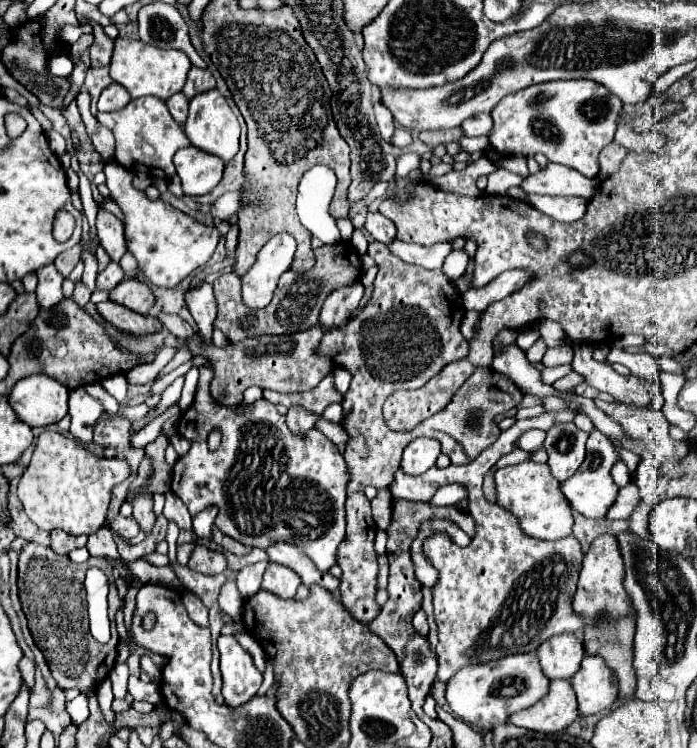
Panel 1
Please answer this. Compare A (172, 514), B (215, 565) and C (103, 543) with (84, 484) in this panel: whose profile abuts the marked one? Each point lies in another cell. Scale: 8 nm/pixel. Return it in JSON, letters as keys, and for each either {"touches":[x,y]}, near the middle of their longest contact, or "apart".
{"A":"apart","B":"apart","C":{"touches":[94,532]}}

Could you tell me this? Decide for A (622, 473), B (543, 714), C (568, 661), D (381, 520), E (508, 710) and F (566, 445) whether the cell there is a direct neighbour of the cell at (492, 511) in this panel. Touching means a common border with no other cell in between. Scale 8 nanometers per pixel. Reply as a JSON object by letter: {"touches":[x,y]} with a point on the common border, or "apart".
{"A":"apart","B":"apart","C":{"touches":[553,636]},"D":{"touches":[390,493]},"E":{"touches":[488,660]},"F":{"touches":[559,423]}}

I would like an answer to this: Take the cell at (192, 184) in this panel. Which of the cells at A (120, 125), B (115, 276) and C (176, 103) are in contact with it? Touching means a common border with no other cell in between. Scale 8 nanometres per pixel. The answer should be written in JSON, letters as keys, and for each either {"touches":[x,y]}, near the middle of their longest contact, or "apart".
{"A":{"touches":[173,157]},"B":"apart","C":"apart"}

